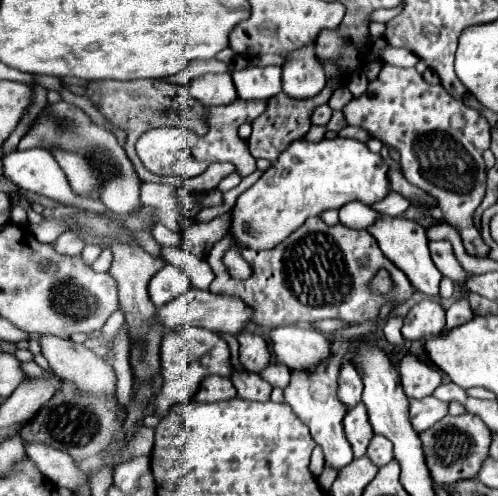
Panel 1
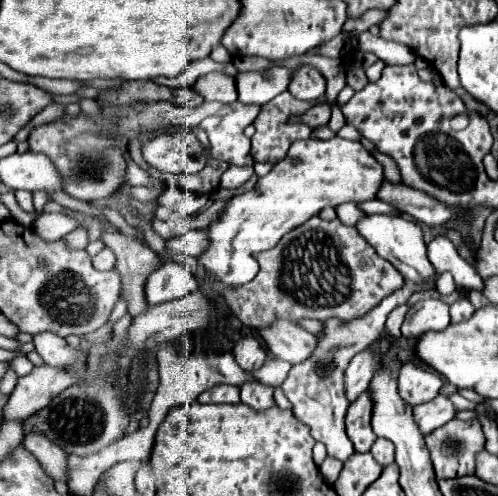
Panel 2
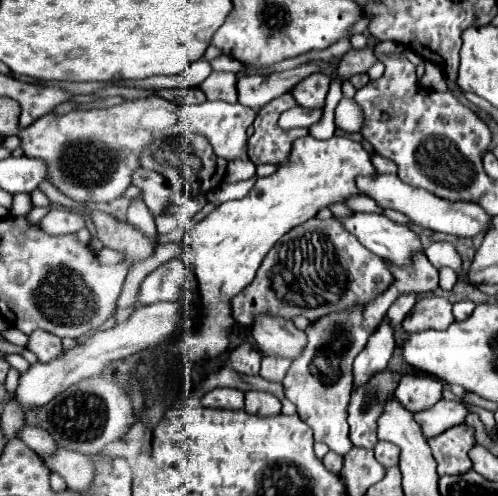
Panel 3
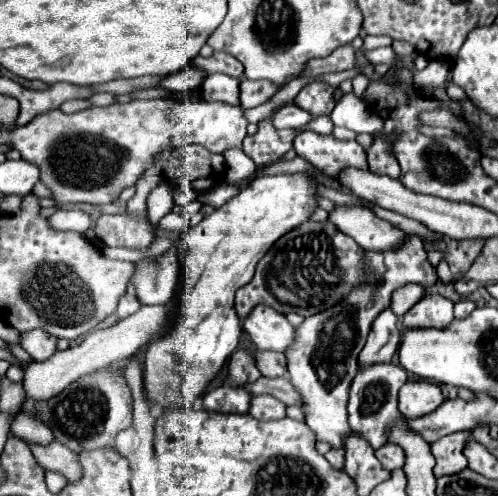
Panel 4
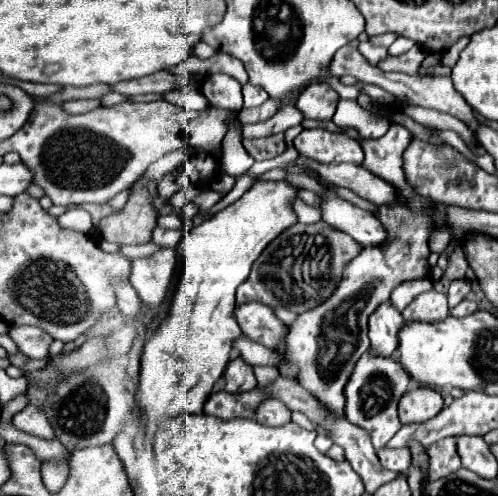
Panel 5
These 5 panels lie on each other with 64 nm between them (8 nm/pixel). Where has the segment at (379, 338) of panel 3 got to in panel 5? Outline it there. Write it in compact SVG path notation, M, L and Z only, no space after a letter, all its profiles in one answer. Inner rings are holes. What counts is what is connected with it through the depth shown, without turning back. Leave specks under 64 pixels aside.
M388 300L388 304L380 304L380 308L370 316L372 350L382 356L392 356L398 346L396 334L400 326L404 326L404 318L396 308L392 308L392 302Z

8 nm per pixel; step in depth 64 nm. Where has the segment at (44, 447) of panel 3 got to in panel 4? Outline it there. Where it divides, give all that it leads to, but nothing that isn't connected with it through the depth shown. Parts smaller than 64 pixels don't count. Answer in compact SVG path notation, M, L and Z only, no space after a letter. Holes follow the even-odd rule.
M20 412L16 414L16 418L12 420L12 434L14 436L22 436L24 440L36 442L36 444L50 444L54 440L52 430L36 416L28 414L28 412Z

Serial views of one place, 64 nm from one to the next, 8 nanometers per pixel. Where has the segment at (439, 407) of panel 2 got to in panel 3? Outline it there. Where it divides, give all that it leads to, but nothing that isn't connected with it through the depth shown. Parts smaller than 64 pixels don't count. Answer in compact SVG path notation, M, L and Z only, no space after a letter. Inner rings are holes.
M440 400L436 406L422 410L414 416L414 420L420 424L426 438L438 436L446 432L448 428L454 428L456 424L464 424L464 418L470 414L470 410L458 402L458 400Z

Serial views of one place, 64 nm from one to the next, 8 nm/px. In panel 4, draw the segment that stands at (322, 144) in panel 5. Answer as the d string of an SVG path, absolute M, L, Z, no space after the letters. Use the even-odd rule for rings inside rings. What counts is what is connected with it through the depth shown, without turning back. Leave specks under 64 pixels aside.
M302 130L294 138L294 148L300 158L322 170L328 178L334 178L342 168L368 168L366 152L356 140L336 140L334 136L322 136L312 130Z

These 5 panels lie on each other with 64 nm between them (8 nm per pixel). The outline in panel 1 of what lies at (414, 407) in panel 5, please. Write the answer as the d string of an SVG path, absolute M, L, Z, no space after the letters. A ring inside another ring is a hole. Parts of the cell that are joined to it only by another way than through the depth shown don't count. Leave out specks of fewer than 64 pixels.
M412 354L402 358L402 362L398 366L398 372L400 372L400 384L402 384L404 394L408 398L414 398L414 400L432 396L432 392L442 382L442 376L436 368L420 362Z

